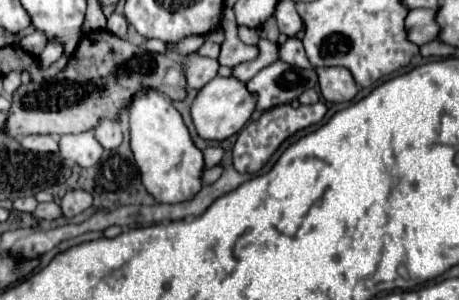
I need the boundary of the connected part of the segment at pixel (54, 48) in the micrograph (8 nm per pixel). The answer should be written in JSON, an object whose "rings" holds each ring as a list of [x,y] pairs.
{"rings":[[[48,41],[48,45],[46,45],[46,49],[40,53],[40,65],[42,67],[48,67],[48,65],[52,65],[60,55],[64,53],[64,45],[62,43],[58,43],[58,41]]]}

